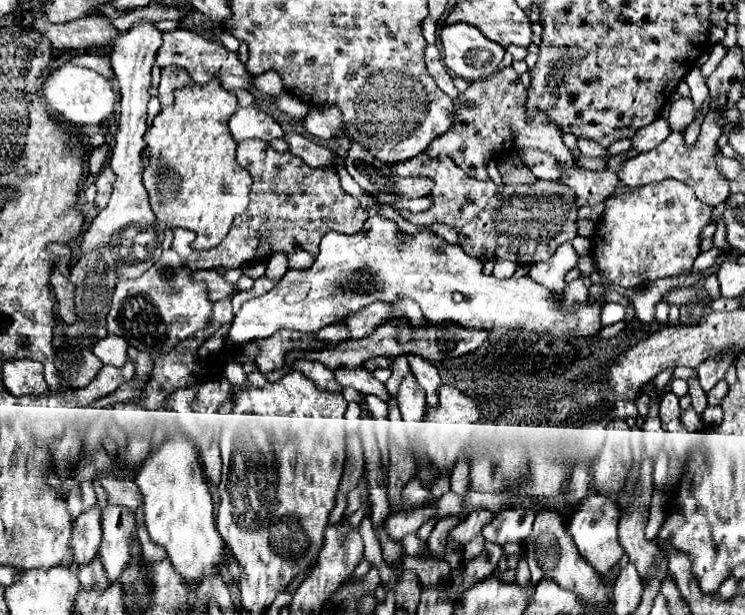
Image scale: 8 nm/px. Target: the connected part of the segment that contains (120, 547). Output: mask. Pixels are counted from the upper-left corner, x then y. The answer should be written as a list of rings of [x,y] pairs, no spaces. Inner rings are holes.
[[[107,506],[101,516],[103,538],[99,544],[99,560],[107,572],[109,584],[119,582],[119,572],[127,566],[131,558],[129,544],[137,538],[135,514],[123,506]]]

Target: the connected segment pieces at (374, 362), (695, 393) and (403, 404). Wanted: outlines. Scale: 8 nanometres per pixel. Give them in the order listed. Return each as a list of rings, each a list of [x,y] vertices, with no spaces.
[[[378,356],[378,357],[367,360],[363,364],[363,366],[372,372],[377,368],[391,367],[393,360],[394,360],[393,357]]]
[[[689,380],[689,396],[691,396],[691,406],[695,408],[695,412],[703,414],[703,410],[707,408],[707,396],[697,380]]]
[[[411,372],[403,378],[397,390],[397,404],[403,420],[421,420],[427,414],[425,390],[419,386],[417,378]]]

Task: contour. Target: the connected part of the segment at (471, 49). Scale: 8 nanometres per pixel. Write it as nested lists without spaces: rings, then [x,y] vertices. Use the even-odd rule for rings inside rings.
[[[451,24],[441,30],[441,44],[447,68],[467,82],[485,80],[497,72],[497,66],[505,54],[499,44],[491,44],[477,28],[469,24]],[[479,52],[487,52],[487,60],[477,60]]]

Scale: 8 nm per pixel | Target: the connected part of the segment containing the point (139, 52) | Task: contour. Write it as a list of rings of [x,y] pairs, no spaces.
[[[139,22],[125,36],[119,36],[111,46],[111,66],[121,84],[121,92],[123,92],[123,98],[119,102],[119,110],[121,110],[119,132],[115,136],[113,156],[109,162],[117,180],[113,182],[113,194],[111,194],[107,208],[99,212],[99,216],[91,222],[89,230],[83,234],[83,240],[81,240],[81,254],[89,252],[89,250],[99,250],[103,264],[115,264],[115,260],[109,260],[111,238],[119,238],[119,234],[131,224],[139,224],[139,226],[155,224],[155,214],[149,206],[149,196],[143,186],[141,154],[147,148],[147,144],[143,140],[143,134],[147,130],[147,122],[145,122],[147,102],[149,102],[147,90],[151,86],[151,68],[155,64],[155,56],[157,56],[157,50],[161,44],[163,44],[161,32],[155,30],[151,26],[151,22]]]

